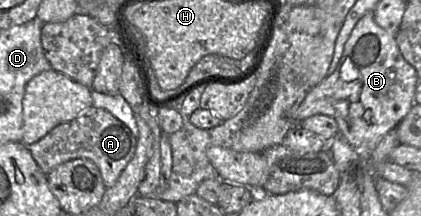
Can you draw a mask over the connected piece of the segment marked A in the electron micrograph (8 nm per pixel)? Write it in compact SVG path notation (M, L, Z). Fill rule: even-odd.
M89 107L75 119L59 124L41 140L28 146L32 157L41 170L48 175L58 165L78 158L91 160L100 170L106 188L112 187L120 174L133 158L136 151L137 139L131 130L119 119L105 109Z

